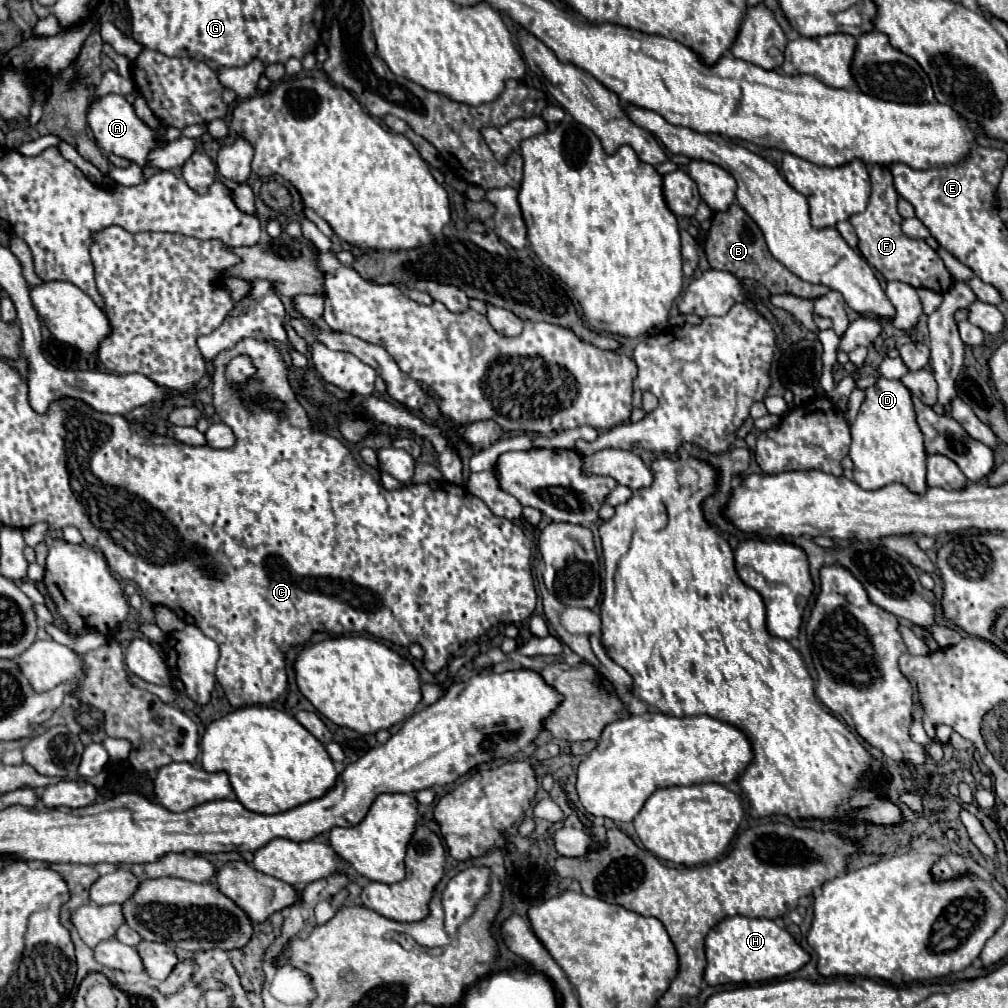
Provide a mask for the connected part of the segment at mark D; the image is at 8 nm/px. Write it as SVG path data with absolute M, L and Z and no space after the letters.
M876 376L876 382L864 392L866 398L850 428L852 444L848 456L854 462L854 482L864 490L878 490L886 484L902 482L912 492L926 492L924 434L920 434L920 426L916 426L910 390L900 380Z

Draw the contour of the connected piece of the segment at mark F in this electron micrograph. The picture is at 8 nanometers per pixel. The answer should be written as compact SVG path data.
M870 164L870 180L872 180L872 194L868 206L862 214L850 218L854 232L858 236L858 250L866 258L866 262L886 280L898 280L910 284L914 288L930 288L934 292L946 292L952 286L952 276L946 270L942 258L924 242L908 238L902 232L902 218L896 210L898 192L892 182L892 172L888 166Z

